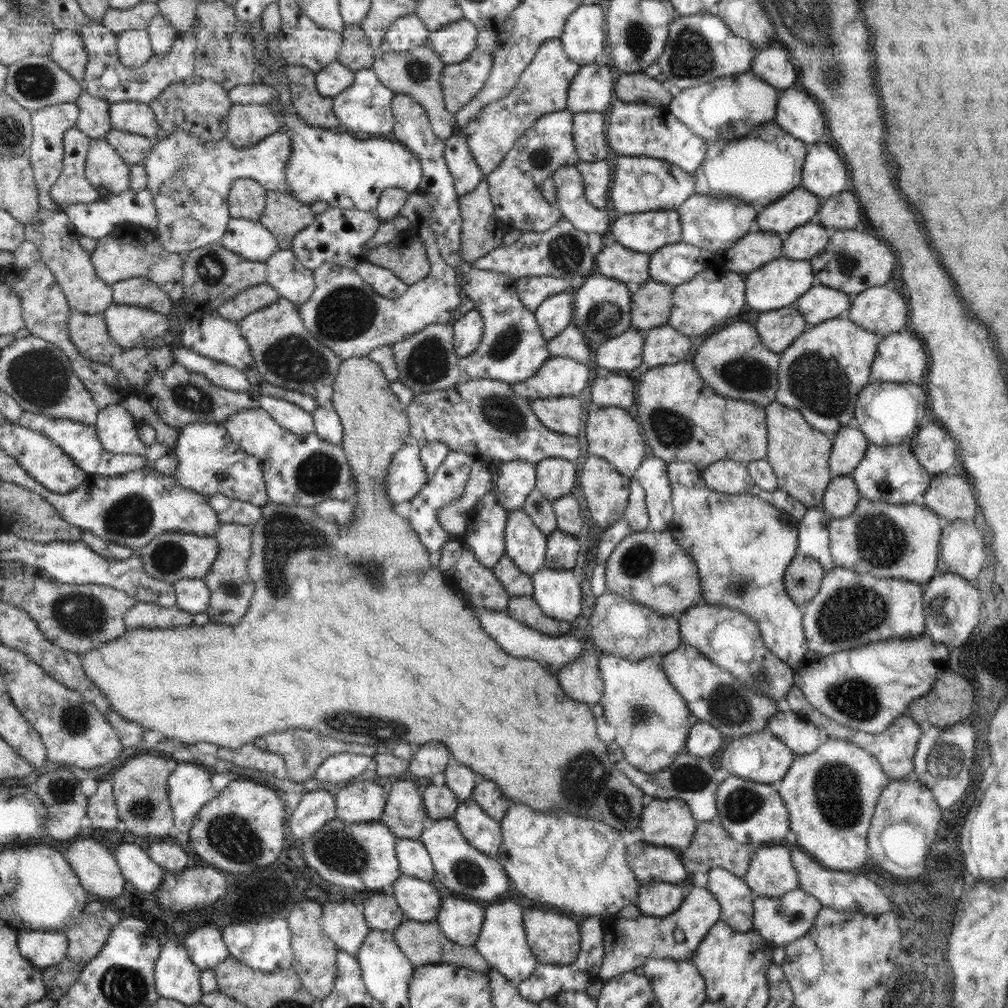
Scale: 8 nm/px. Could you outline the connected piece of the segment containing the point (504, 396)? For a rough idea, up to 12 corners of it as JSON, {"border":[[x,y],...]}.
{"border":[[476,378],[417,393],[409,435],[491,469],[576,463],[512,384]]}

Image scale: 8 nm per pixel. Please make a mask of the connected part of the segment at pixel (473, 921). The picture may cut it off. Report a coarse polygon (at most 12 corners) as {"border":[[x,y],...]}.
{"border":[[442,898],[436,922],[453,943],[475,944],[485,908]]}

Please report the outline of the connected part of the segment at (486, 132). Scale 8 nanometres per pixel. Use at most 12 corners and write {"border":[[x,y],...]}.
{"border":[[544,41],[507,96],[457,129],[486,178],[581,65]]}

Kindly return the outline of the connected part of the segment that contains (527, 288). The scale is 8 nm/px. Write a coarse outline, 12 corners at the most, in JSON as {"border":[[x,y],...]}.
{"border":[[555,276],[517,279],[522,305],[534,313],[544,300],[566,293],[564,279]]}

